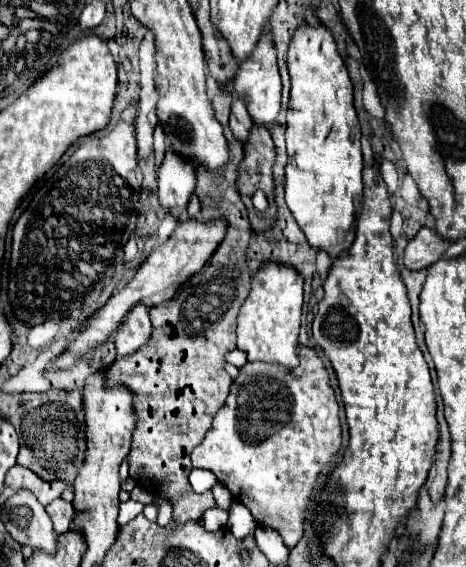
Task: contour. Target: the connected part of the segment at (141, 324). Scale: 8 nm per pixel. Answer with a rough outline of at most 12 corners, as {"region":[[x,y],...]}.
{"region":[[134,305],[116,331],[118,357],[136,353],[150,339],[148,307]]}

